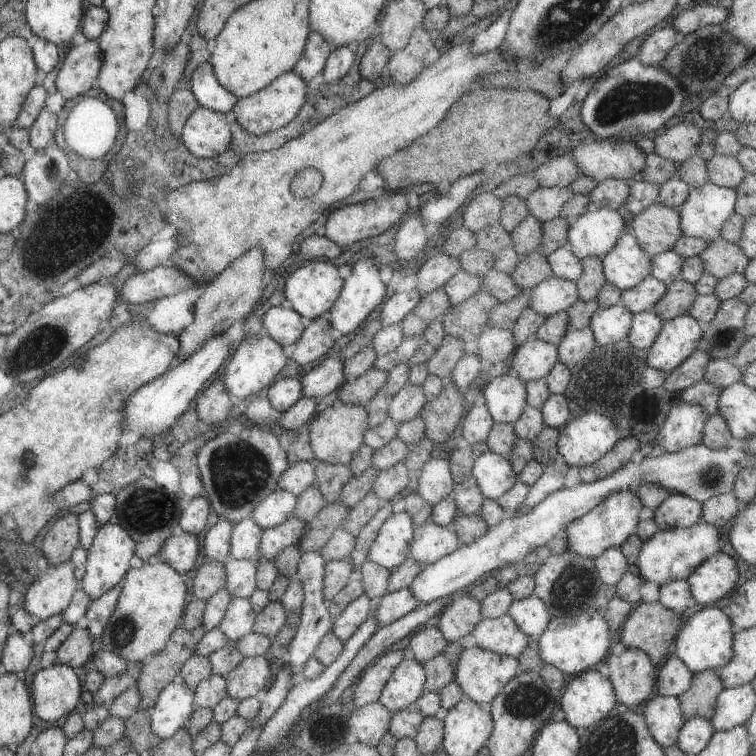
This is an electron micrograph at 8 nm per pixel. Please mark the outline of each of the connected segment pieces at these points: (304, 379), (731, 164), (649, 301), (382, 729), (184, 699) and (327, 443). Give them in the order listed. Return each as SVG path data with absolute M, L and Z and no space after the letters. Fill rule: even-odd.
M333 354L331 358L311 368L300 378L302 396L319 400L329 392L333 392L335 388L338 389L344 382L342 373L344 362L338 354Z
M713 155L706 160L706 182L734 189L746 177L737 159L729 155Z
M646 276L630 289L621 291L618 303L631 314L650 309L663 296L667 285L651 276Z
M379 701L362 707L353 707L350 717L346 720L346 730L351 732L358 743L375 747L379 739L388 732L388 722L392 712Z
M173 680L161 690L154 705L148 709L153 734L160 739L173 736L179 728L185 726L194 708L189 686Z
M337 398L331 406L318 410L312 417L309 429L309 444L315 461L332 465L347 465L355 451L363 444L363 433L369 428L367 413L362 405L344 405Z

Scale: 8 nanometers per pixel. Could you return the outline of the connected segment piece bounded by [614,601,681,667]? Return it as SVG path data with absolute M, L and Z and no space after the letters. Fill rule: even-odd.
M659 601L635 604L614 635L629 649L643 651L655 667L665 656L673 636L680 630L677 613L659 604Z

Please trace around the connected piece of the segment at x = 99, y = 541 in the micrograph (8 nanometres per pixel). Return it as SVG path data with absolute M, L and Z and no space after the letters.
M108 521L97 529L88 548L85 559L84 573L79 580L80 589L91 599L96 599L112 586L115 586L130 569L129 558L134 554L134 542L118 524Z

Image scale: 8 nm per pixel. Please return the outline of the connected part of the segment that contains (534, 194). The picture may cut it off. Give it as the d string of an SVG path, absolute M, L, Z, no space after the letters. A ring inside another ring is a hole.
M537 187L525 198L526 211L541 224L559 215L561 206L570 200L571 194L566 187Z

